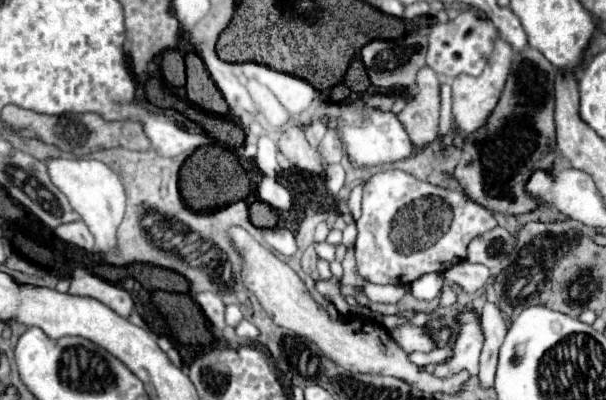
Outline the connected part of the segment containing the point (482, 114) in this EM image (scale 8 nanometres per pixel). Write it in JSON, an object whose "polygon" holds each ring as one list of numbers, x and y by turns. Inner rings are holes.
{"polygon":[[497,40,495,50,489,58,489,64,479,76,461,74,453,80,453,84,451,84,451,88,453,88,453,118,465,136,473,136,473,132,477,132,477,128,481,128,481,124,485,124,485,120,489,118,489,112,493,112,493,108,497,106,497,100,501,98,505,80,509,76,511,56,513,56,513,50,509,48,509,44,505,44,505,40]]}

